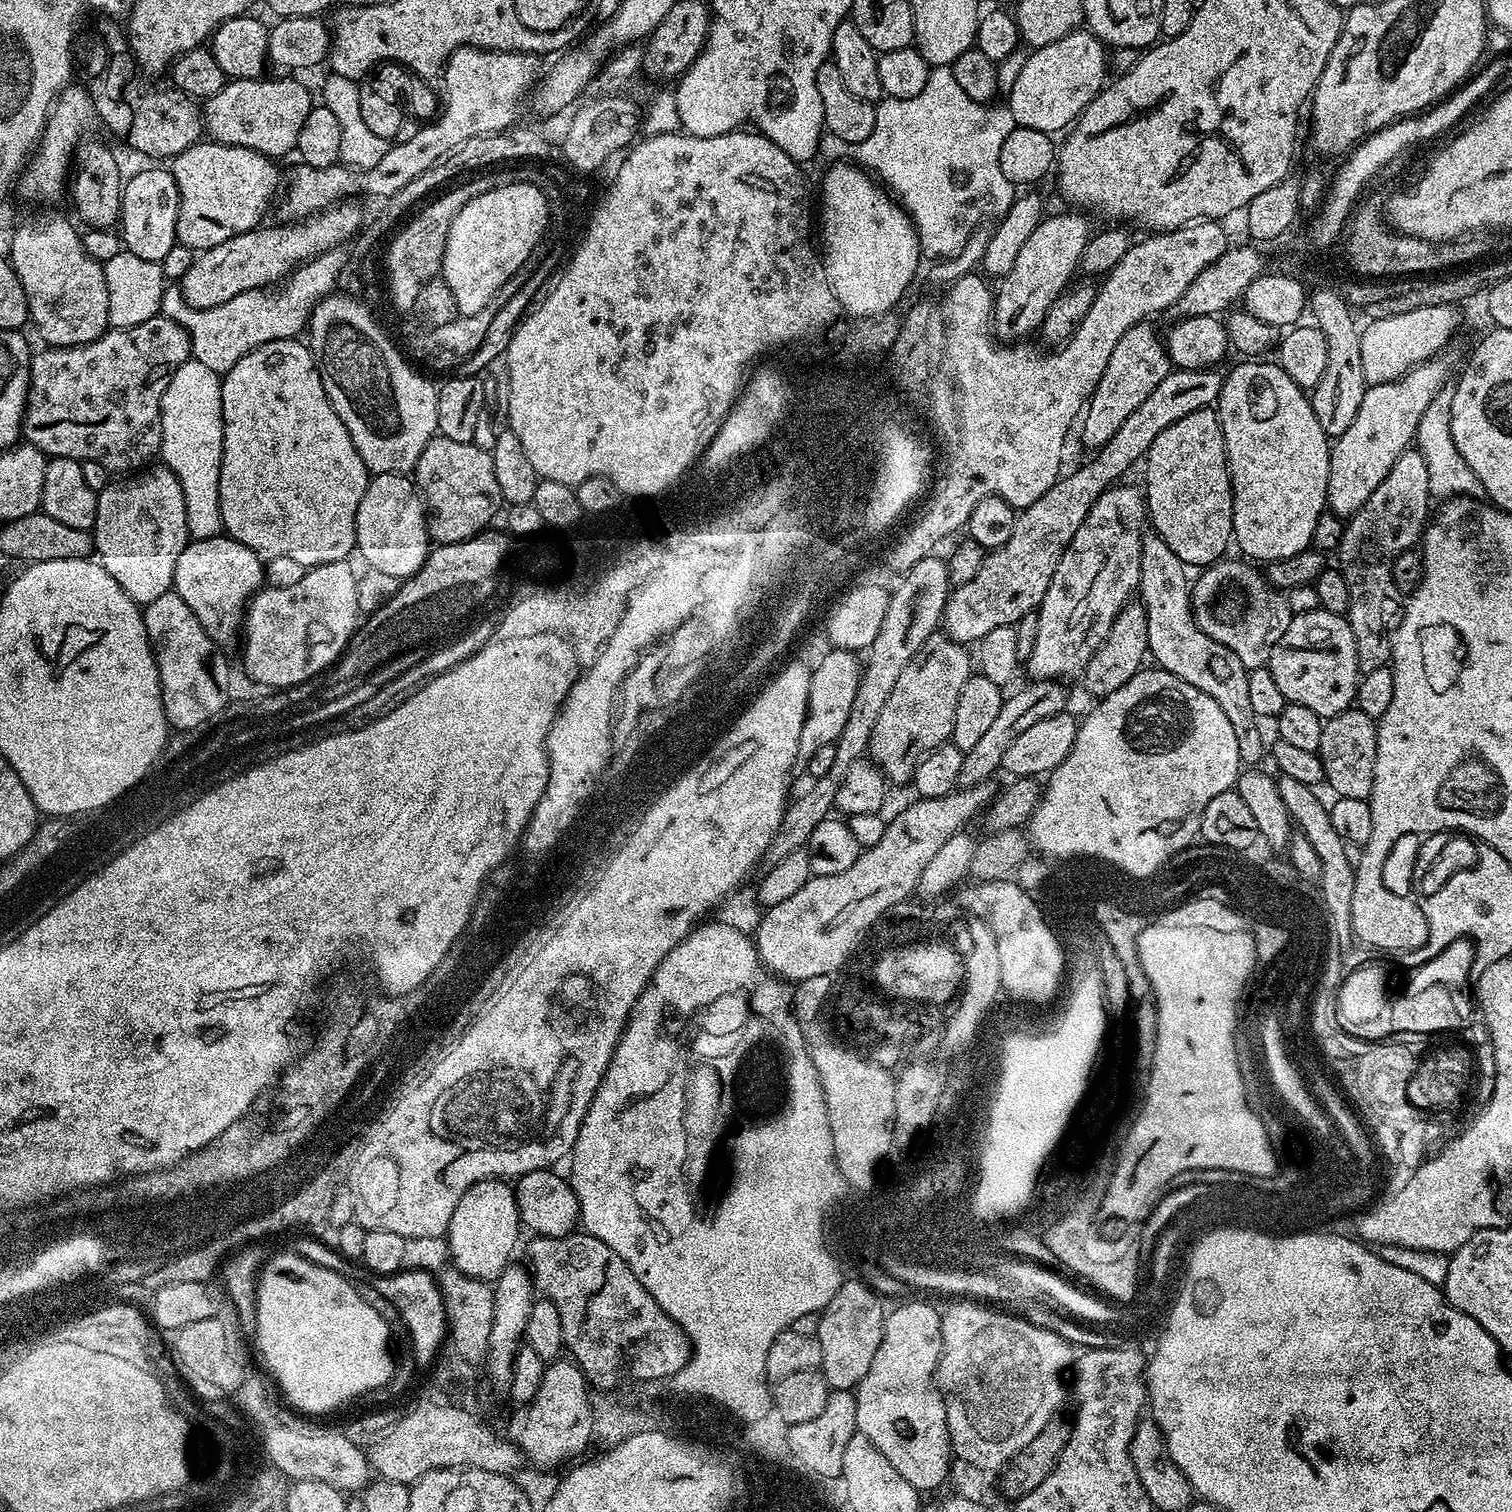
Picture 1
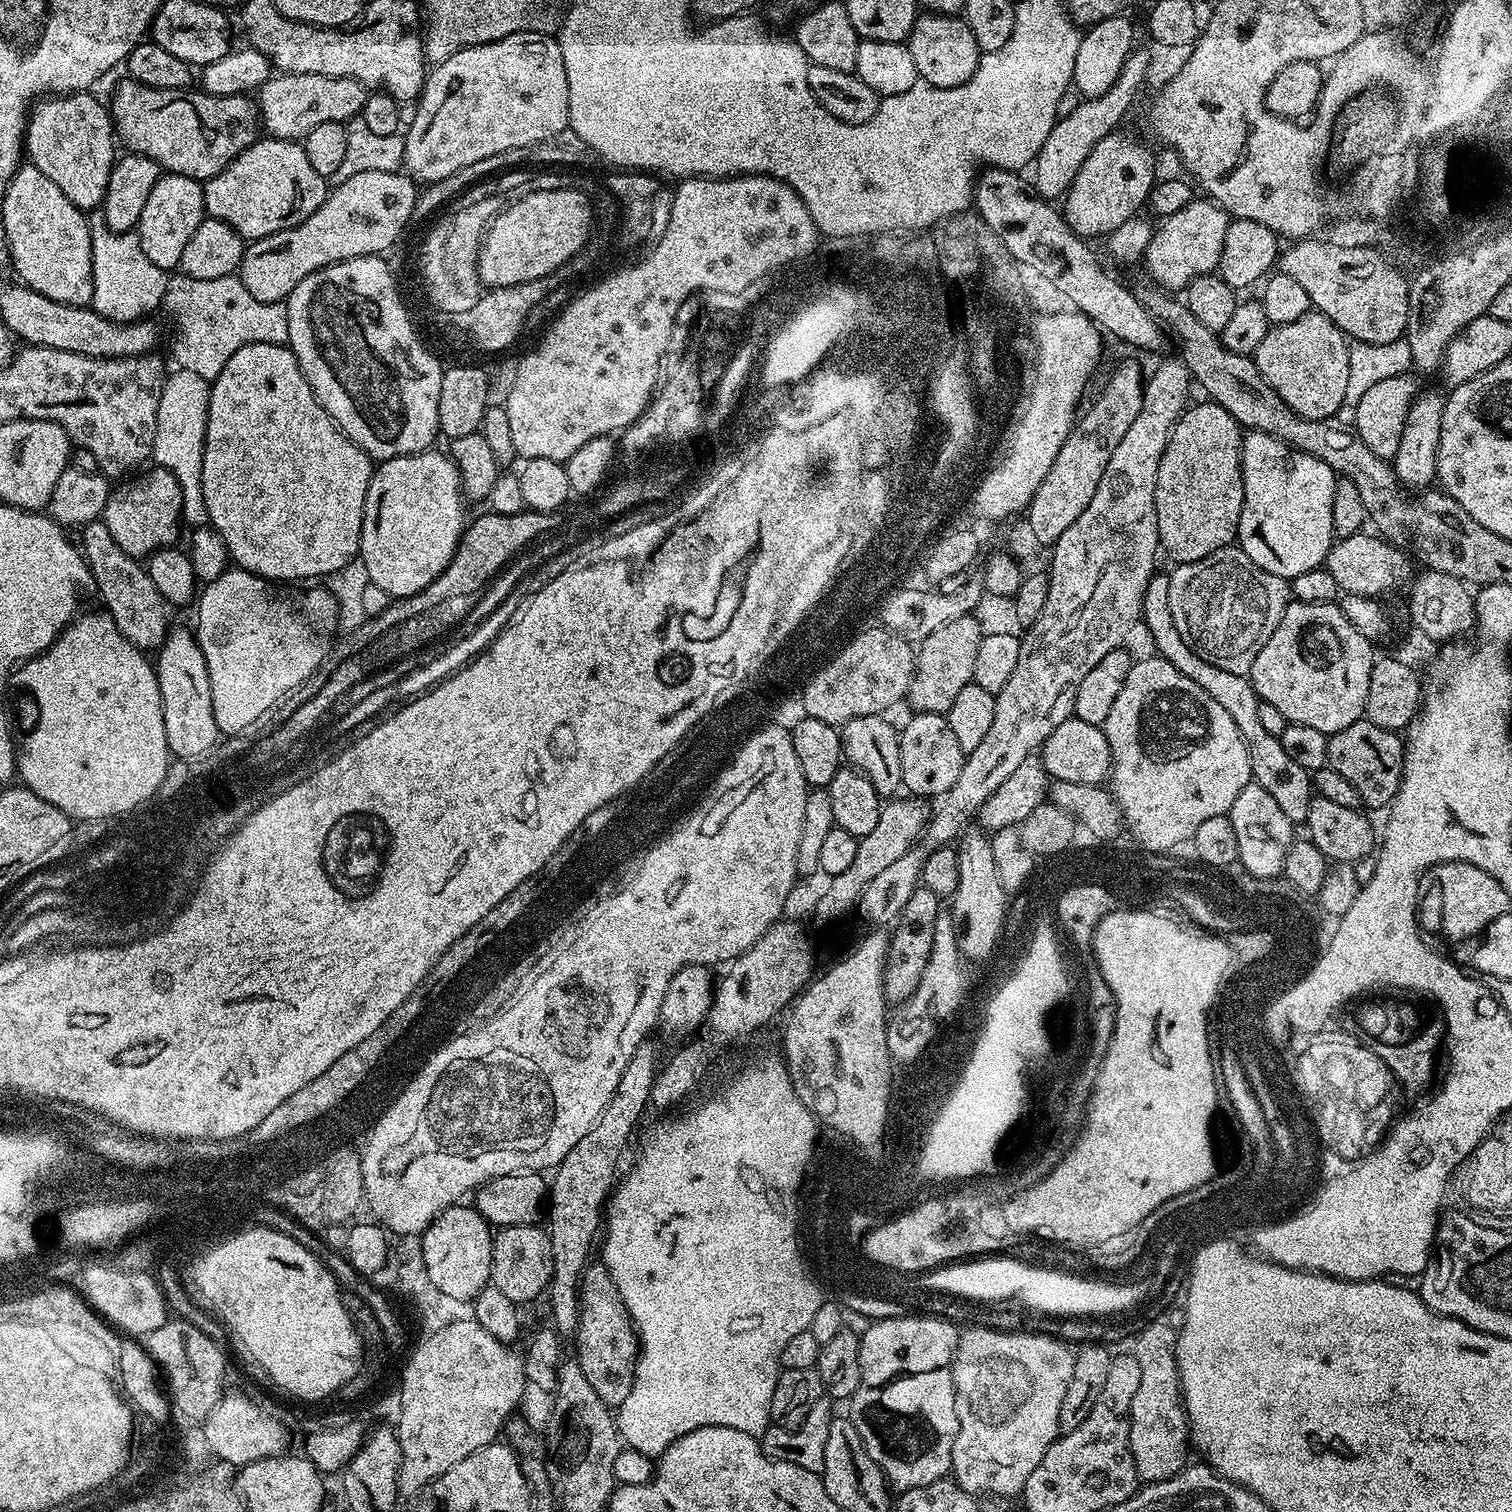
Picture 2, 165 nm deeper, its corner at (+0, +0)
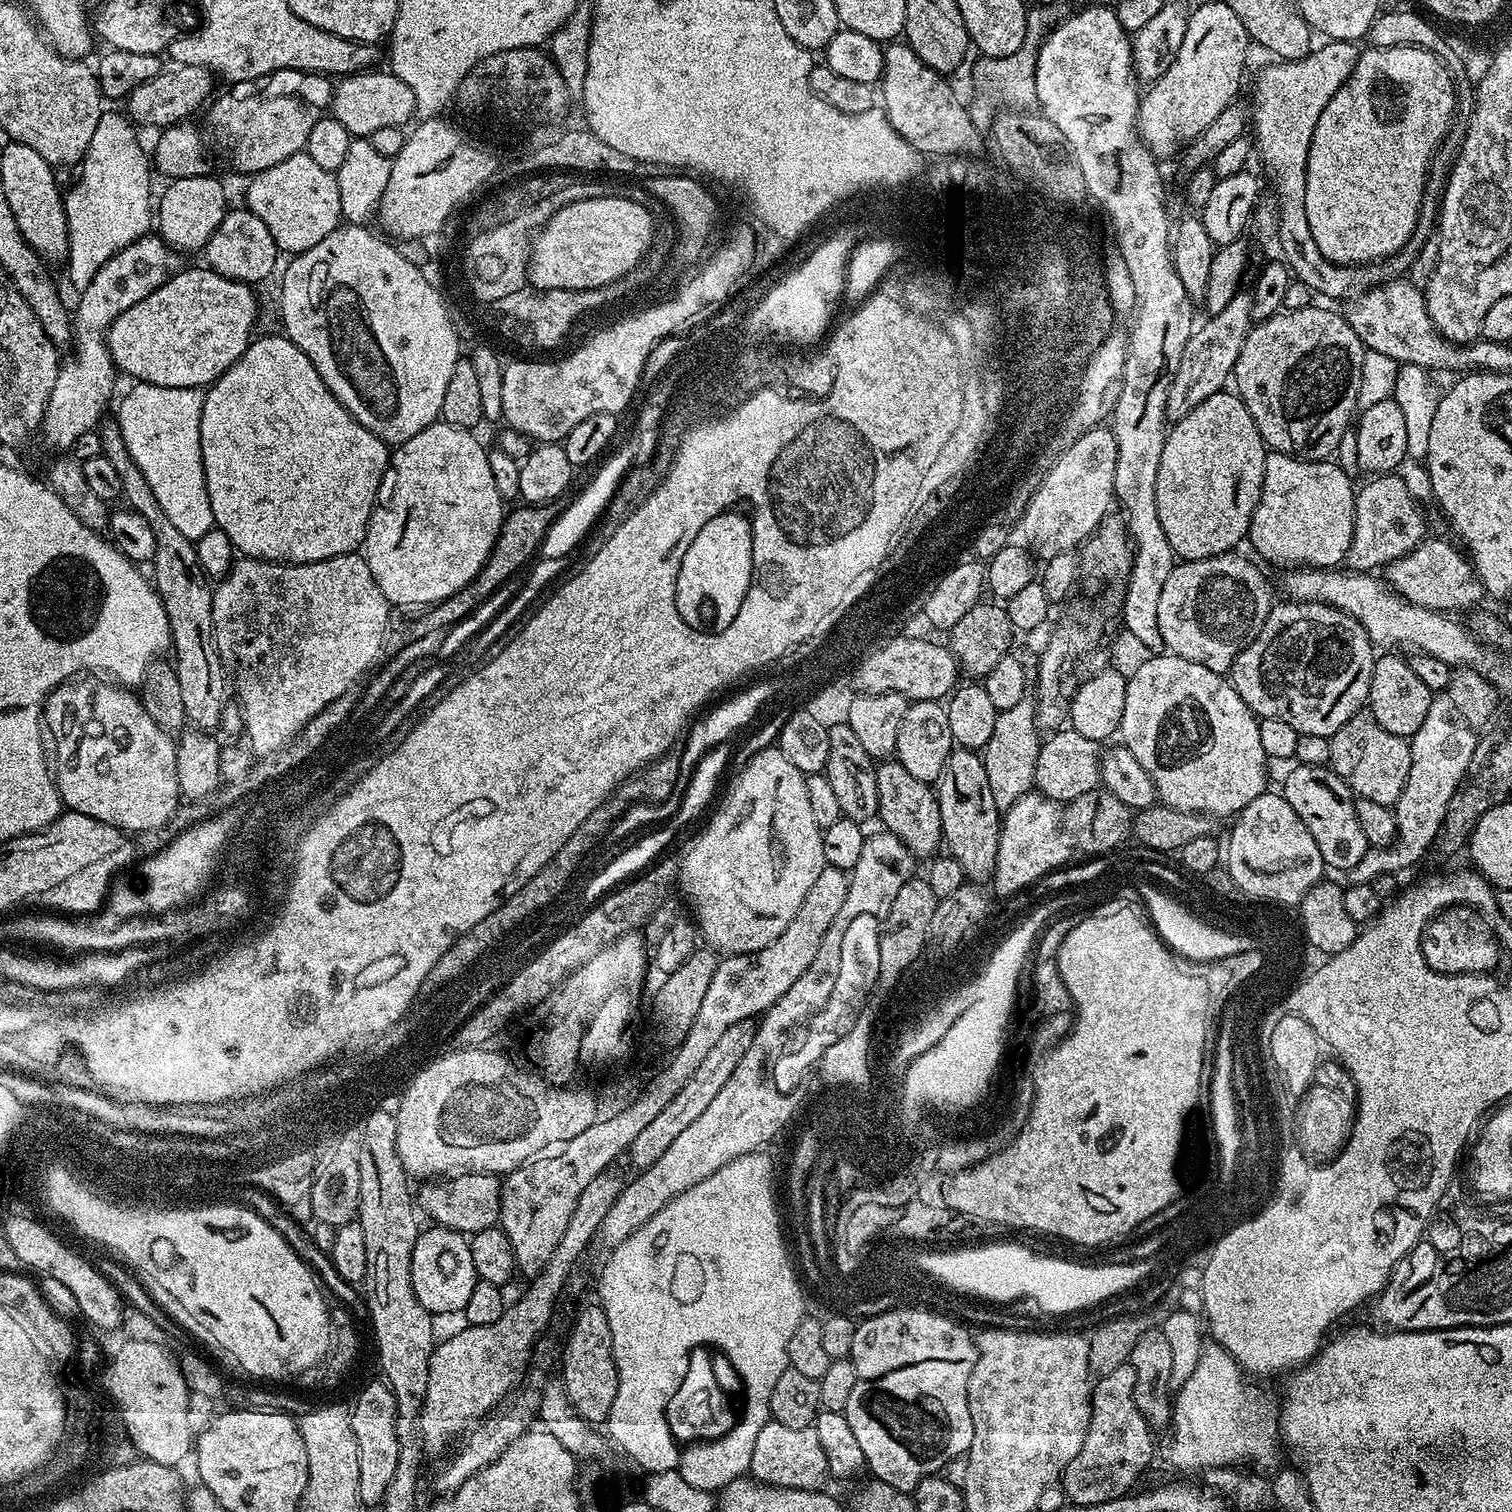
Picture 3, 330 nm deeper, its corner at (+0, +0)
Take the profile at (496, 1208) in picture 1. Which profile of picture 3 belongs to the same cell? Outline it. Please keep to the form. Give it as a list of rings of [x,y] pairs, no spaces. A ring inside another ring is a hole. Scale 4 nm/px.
[[[428,1226],[421,1231],[420,1237],[414,1242],[410,1282],[414,1286],[414,1298],[418,1298],[424,1309],[433,1314],[463,1313],[477,1279],[474,1258],[470,1258],[470,1240],[465,1233],[439,1226]]]

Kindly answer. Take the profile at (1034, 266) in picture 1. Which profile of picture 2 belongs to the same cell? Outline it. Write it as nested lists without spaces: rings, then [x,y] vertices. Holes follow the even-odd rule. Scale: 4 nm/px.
[[[1122,131],[1109,133],[1094,146],[1063,197],[1064,220],[1081,238],[1096,236],[1099,232],[1109,234],[1137,215],[1140,207],[1143,209],[1147,205],[1148,196],[1158,180],[1151,150]]]

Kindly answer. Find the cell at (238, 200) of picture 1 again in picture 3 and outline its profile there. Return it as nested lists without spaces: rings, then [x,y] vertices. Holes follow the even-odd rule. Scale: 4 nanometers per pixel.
[[[299,152],[286,162],[278,162],[278,166],[270,166],[270,170],[262,170],[251,177],[248,184],[248,202],[246,208],[252,211],[266,222],[267,228],[270,229],[270,235],[274,238],[276,247],[284,254],[299,254],[310,250],[310,246],[318,246],[326,234],[330,234],[335,228],[341,227],[342,210],[339,201],[338,182],[336,181],[335,172],[322,170],[322,166],[316,165],[308,157],[307,152]]]

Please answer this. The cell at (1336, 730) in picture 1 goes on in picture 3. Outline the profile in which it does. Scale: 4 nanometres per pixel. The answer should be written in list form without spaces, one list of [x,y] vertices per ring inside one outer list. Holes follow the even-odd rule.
[[[1361,710],[1330,737],[1330,767],[1357,797],[1370,798],[1370,802],[1392,808],[1406,786],[1406,778],[1410,778],[1411,749],[1405,737],[1382,730],[1371,712]]]

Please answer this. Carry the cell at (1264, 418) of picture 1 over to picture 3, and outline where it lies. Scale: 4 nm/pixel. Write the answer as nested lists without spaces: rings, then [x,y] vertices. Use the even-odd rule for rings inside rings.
[[[1269,451],[1266,458],[1266,470],[1262,482],[1262,494],[1258,506],[1252,515],[1247,539],[1252,540],[1252,548],[1261,556],[1261,561],[1269,560],[1272,564],[1292,564],[1288,566],[1307,566],[1309,568],[1331,568],[1343,565],[1346,550],[1350,550],[1350,538],[1354,534],[1354,506],[1356,505],[1356,488],[1351,477],[1348,477],[1336,462],[1328,460],[1302,460],[1298,456],[1287,456],[1284,452]]]

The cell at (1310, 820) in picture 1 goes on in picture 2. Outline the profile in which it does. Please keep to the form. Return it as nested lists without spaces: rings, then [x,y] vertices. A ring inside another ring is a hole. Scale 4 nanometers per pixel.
[[[1154,574],[1150,578],[1150,582],[1146,586],[1142,611],[1142,624],[1143,627],[1148,627],[1148,632],[1152,635],[1152,644],[1156,647],[1153,648],[1155,655],[1170,662],[1170,666],[1174,666],[1174,670],[1178,670],[1178,674],[1188,676],[1194,682],[1198,682],[1198,686],[1202,686],[1202,690],[1206,690],[1206,694],[1210,694],[1210,698],[1214,698],[1214,702],[1218,702],[1218,706],[1222,706],[1222,710],[1226,710],[1226,714],[1230,714],[1234,726],[1238,726],[1238,734],[1242,734],[1244,739],[1244,745],[1250,758],[1252,780],[1256,781],[1258,786],[1262,786],[1271,798],[1274,798],[1277,808],[1282,810],[1282,814],[1286,814],[1286,818],[1292,825],[1303,825],[1310,814],[1310,802],[1314,799],[1313,777],[1306,770],[1302,770],[1302,766],[1298,766],[1298,762],[1290,759],[1286,754],[1286,749],[1282,746],[1280,737],[1269,734],[1263,728],[1262,722],[1258,718],[1258,706],[1261,699],[1257,696],[1251,679],[1242,674],[1230,674],[1230,670],[1218,670],[1218,666],[1206,662],[1206,658],[1198,658],[1198,654],[1194,650],[1190,650],[1190,646],[1182,638],[1182,634],[1178,634],[1178,626],[1170,614],[1168,576],[1160,575]]]

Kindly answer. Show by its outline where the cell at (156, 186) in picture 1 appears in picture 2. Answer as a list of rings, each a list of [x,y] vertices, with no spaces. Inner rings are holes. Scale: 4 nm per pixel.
[[[173,172],[161,175],[160,180],[154,182],[154,188],[146,198],[146,206],[142,206],[140,222],[134,229],[140,238],[142,254],[146,254],[154,266],[165,270],[179,269],[182,250],[205,217],[204,186],[201,181]]]

